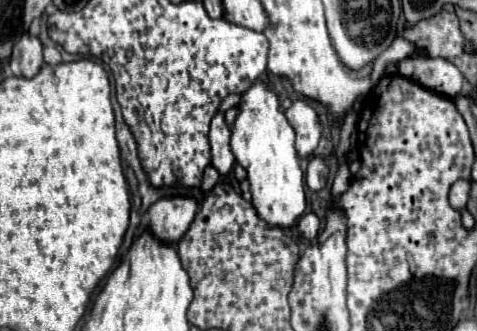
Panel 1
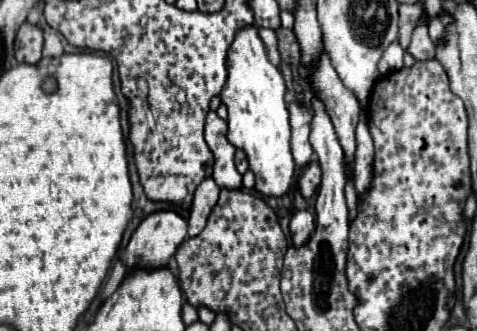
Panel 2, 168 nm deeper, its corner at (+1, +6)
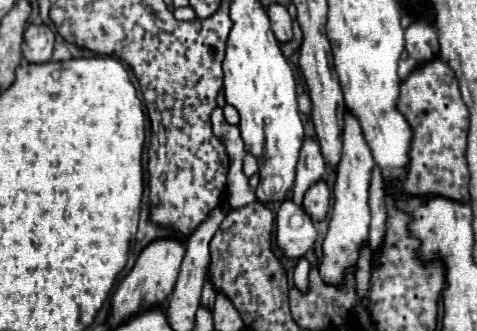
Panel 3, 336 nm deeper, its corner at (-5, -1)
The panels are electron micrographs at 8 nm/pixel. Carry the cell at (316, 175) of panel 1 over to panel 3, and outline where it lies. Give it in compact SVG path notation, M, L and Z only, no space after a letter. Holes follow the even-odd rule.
M323 180L313 184L303 198L303 208L313 220L325 220L329 204L331 204L331 192Z

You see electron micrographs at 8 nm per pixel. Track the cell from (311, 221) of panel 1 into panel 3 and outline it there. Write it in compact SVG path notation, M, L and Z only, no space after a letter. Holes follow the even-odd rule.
M283 200L275 218L275 240L283 256L299 260L313 248L317 238L313 220L293 200Z

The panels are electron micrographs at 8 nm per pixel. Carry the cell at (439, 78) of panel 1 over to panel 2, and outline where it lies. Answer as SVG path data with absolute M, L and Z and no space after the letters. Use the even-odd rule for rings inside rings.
M423 21L417 23L407 53L409 53L415 61L435 59L435 55L433 55L433 53L435 53L435 45L433 45L433 41L431 41L429 35L427 35L427 23L423 23Z

